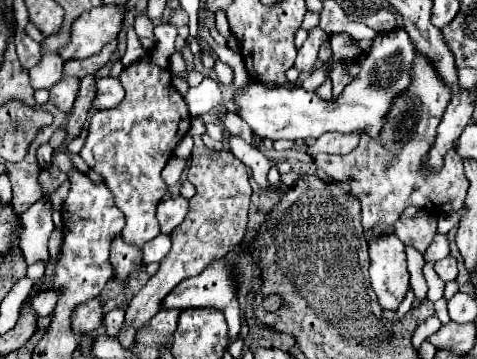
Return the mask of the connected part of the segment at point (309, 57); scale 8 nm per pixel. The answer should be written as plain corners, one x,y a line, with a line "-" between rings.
319,27
309,29
309,37
303,43
303,47
297,53
297,61
295,61
295,69
299,71
311,71
315,61
317,61
317,51
321,47
321,43
327,39
325,31
321,31

